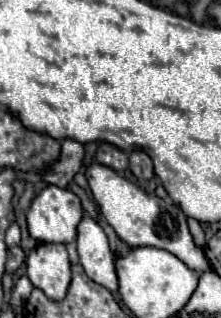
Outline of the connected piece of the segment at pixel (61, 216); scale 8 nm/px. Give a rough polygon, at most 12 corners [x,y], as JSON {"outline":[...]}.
{"outline":[[45,187],[27,225],[41,243],[71,243],[83,219],[77,195]]}

